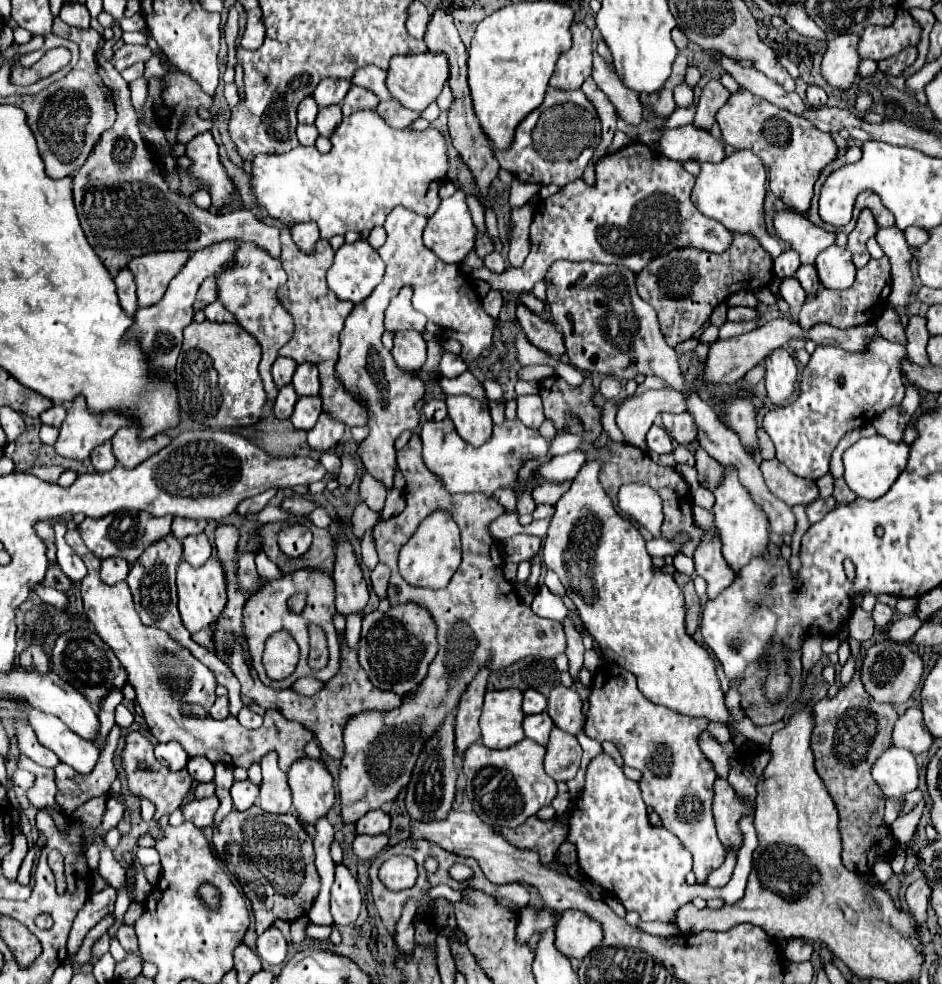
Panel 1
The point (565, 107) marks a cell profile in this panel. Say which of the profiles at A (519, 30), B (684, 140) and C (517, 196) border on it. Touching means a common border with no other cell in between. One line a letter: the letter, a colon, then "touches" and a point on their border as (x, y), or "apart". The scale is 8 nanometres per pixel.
A: touches (514, 132)
B: apart
C: touches (527, 182)

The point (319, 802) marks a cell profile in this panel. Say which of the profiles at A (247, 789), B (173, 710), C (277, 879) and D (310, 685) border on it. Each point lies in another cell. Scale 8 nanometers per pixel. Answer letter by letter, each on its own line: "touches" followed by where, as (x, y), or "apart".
A: apart
B: touches (296, 761)
C: touches (297, 816)
D: apart

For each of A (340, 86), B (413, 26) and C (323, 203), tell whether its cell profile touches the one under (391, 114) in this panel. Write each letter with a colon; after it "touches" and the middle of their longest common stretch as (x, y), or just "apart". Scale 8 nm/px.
A: apart
B: apart
C: touches (388, 122)

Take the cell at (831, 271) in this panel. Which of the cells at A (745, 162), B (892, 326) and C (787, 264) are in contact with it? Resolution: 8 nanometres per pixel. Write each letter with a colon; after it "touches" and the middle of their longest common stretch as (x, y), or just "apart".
A: apart
B: apart
C: apart

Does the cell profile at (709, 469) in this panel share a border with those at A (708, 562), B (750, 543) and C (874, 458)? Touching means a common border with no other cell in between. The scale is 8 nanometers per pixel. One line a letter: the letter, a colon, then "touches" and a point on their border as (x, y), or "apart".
A: apart
B: touches (720, 480)
C: apart

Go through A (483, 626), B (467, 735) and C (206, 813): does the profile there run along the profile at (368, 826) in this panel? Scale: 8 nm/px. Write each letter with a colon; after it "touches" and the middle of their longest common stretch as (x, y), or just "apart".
A: touches (367, 812)
B: apart
C: apart

